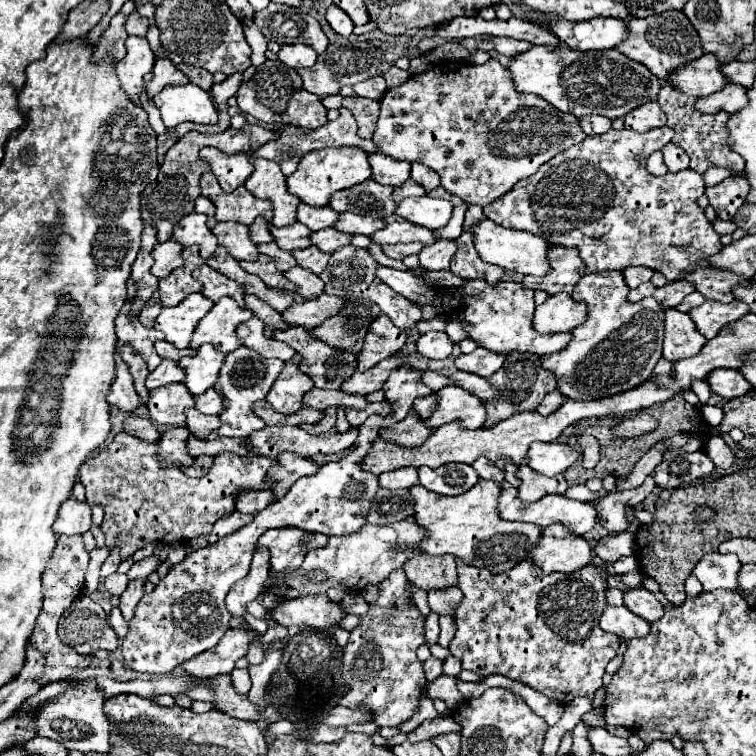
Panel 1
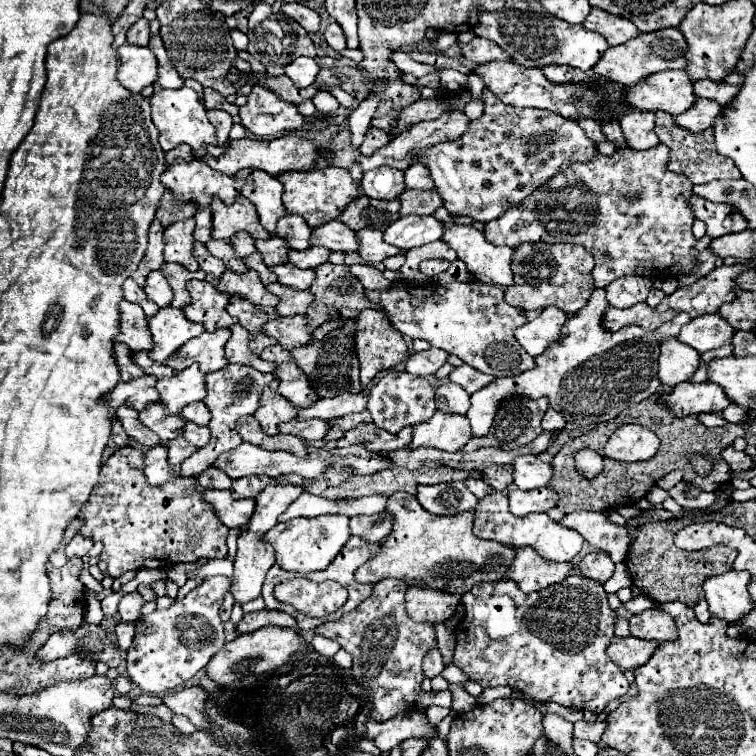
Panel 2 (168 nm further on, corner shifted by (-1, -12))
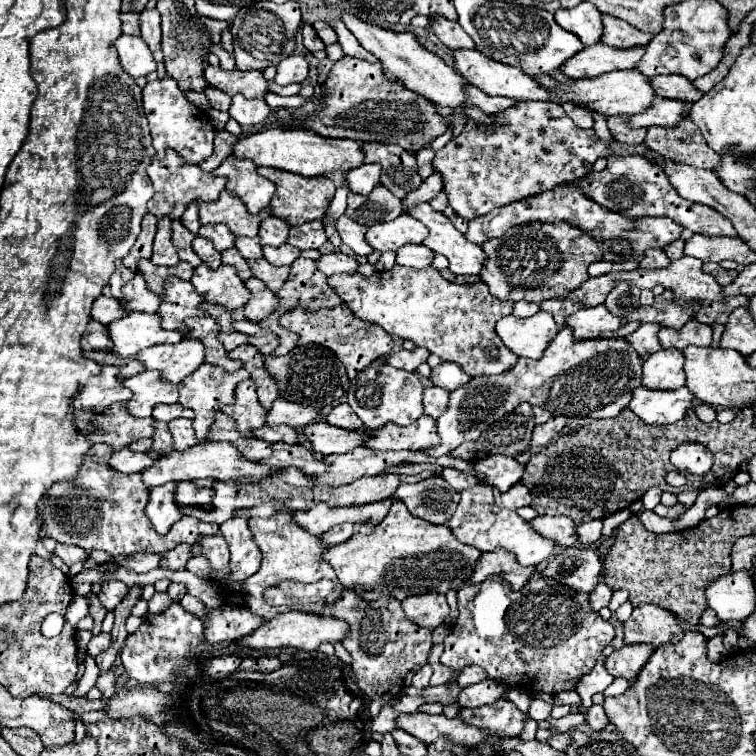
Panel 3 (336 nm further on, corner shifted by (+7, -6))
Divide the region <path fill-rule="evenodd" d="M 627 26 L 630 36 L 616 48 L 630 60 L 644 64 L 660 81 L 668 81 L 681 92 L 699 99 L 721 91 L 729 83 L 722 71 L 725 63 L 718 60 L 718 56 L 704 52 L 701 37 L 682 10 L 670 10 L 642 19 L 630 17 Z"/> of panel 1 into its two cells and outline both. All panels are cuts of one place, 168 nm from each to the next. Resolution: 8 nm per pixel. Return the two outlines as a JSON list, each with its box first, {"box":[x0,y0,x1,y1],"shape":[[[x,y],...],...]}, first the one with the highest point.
[{"box":[616,10,706,81],"shape":[[[670,10],[642,19],[630,17],[627,26],[630,28],[630,36],[623,43],[616,45],[616,48],[630,60],[644,64],[660,81],[668,81],[669,76],[678,71],[678,68],[685,67],[687,63],[694,62],[706,54],[701,37],[682,10]]]},{"box":[668,53,729,99],"shape":[[[706,53],[685,67],[678,68],[669,76],[668,82],[681,92],[701,99],[721,91],[729,83],[722,71],[723,66],[725,63],[718,60],[718,56]]]}]

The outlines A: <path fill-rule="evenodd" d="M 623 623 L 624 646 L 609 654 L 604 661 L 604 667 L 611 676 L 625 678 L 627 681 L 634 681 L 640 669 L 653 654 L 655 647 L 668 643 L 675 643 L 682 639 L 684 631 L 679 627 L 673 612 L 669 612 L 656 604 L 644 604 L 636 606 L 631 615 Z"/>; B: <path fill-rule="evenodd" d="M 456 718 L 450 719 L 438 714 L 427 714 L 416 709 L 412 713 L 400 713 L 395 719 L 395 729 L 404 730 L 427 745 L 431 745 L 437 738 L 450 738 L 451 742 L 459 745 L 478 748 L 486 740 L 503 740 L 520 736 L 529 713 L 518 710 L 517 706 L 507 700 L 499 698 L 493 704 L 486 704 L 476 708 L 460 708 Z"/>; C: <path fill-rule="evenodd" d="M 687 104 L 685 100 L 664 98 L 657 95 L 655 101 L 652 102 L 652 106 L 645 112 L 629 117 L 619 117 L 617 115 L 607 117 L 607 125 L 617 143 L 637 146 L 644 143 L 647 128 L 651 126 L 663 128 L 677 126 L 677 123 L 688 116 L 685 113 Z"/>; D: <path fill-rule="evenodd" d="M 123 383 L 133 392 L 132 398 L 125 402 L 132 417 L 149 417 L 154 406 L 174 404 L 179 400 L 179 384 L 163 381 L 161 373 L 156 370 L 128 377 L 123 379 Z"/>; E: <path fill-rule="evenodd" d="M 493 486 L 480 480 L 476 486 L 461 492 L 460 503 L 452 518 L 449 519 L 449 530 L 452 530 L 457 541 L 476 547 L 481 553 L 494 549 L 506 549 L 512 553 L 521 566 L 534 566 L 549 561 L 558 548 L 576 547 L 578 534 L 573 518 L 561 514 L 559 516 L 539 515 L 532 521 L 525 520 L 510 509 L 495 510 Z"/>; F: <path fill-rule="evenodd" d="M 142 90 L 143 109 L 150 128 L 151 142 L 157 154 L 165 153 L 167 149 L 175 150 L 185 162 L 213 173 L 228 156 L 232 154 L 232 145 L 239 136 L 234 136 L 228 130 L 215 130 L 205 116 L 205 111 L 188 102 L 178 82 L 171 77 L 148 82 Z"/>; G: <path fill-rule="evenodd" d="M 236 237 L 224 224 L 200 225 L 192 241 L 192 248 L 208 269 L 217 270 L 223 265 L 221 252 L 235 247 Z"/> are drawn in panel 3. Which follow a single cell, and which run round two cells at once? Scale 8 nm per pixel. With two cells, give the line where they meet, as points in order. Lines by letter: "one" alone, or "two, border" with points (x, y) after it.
A: two, border (625, 644), (644, 642), (654, 647)
B: two, border (457, 717), (483, 729), (488, 738)
C: two, border (629, 117), (627, 122), (633, 128), (646, 129)
D: one
E: two, border (531, 521), (531, 525), (539, 533), (551, 539), (558, 547)
F: two, border (215, 130), (211, 154), (196, 164)
G: two, border (197, 235), (206, 237), (220, 253)

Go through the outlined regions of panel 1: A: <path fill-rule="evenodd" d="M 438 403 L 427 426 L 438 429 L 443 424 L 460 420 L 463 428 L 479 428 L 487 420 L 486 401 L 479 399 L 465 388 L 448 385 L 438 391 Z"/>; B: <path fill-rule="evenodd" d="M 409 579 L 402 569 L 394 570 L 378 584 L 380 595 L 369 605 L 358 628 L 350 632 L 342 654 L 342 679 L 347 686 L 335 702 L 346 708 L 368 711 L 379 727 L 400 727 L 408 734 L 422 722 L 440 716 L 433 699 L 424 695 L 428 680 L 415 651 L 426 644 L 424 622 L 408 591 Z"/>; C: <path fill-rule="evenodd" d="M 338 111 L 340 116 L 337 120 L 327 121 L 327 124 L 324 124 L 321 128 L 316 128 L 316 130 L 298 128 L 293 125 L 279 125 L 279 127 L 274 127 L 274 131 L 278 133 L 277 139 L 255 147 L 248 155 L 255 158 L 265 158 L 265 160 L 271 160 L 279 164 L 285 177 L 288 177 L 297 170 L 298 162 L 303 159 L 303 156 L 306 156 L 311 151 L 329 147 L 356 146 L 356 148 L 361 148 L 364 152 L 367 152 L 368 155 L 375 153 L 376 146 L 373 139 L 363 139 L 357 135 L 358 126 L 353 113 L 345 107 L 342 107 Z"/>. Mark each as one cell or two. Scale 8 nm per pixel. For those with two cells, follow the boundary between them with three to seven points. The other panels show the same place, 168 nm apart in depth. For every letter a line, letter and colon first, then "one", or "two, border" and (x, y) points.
A: one
B: two, border (423, 694), (420, 697), (418, 708), (400, 727)
C: one

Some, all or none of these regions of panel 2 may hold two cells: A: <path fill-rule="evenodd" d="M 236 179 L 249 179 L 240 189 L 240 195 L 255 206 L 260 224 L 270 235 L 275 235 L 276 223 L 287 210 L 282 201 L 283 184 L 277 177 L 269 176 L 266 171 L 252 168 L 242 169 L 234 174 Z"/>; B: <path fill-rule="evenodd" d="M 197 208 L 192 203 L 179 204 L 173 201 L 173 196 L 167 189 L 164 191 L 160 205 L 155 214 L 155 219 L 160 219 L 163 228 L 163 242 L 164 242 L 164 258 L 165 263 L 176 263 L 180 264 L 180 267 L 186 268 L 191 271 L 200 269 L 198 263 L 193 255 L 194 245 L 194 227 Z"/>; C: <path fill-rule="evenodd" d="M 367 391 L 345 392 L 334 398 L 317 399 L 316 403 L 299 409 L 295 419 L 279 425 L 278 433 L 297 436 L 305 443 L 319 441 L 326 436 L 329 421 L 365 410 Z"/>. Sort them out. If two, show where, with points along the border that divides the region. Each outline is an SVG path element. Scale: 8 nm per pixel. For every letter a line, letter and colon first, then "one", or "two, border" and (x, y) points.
A: one
B: two, border (193, 217), (179, 219), (170, 223), (165, 229)
C: two, border (294, 419), (318, 418), (328, 421)

